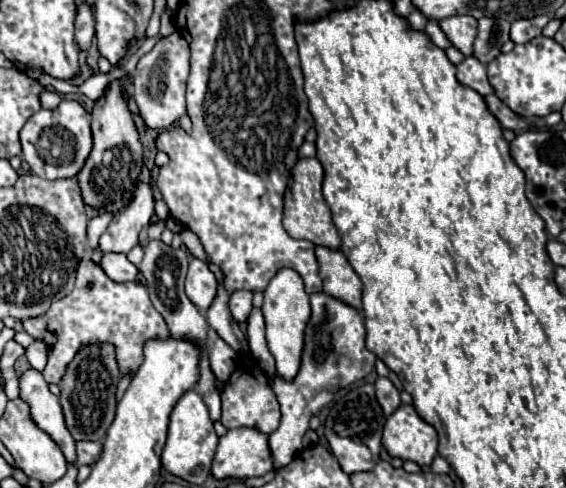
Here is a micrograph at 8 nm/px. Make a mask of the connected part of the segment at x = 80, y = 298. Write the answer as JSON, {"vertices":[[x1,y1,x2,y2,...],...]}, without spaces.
{"vertices":[[84,257,80,261,76,269,74,289,62,301,56,301,42,317,22,319,22,325,26,333,36,341,44,341,46,337,54,339,54,343,48,349,48,363,42,371,44,379,54,385,60,385,62,377,66,375,66,365,70,365,76,353,80,353,86,345,114,345,120,373,132,377,138,371,138,365,142,365,144,343,148,339,170,337,170,331,164,325,162,315,154,309,152,301,148,299,146,285,136,281,110,281,110,277,102,273,102,267,94,265,90,257]]}

